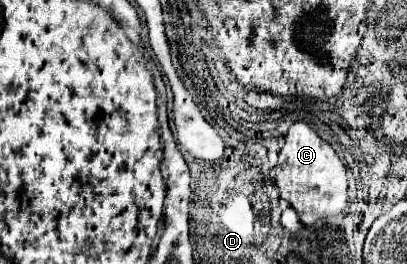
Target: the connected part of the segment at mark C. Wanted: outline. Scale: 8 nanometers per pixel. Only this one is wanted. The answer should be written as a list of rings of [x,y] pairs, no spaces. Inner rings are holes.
[[[303,121],[293,123],[285,135],[285,145],[279,151],[277,167],[271,171],[271,181],[297,213],[303,225],[311,227],[319,219],[333,217],[347,207],[347,171],[333,147],[323,141]]]

